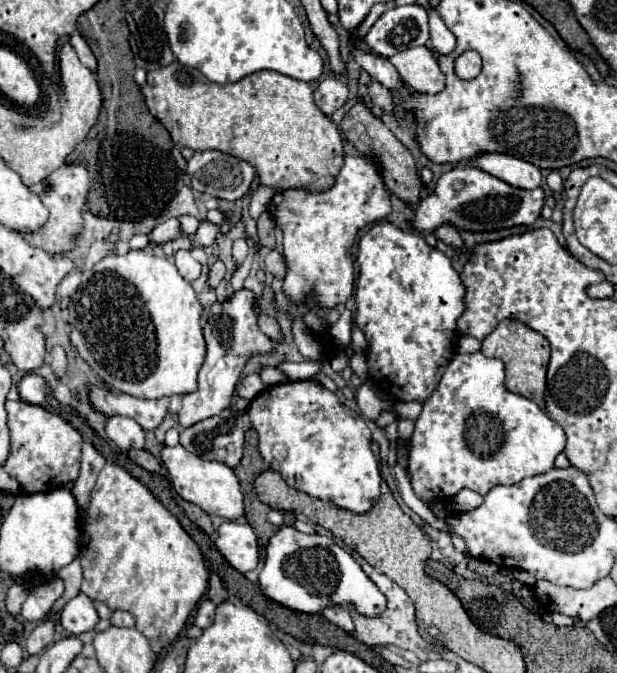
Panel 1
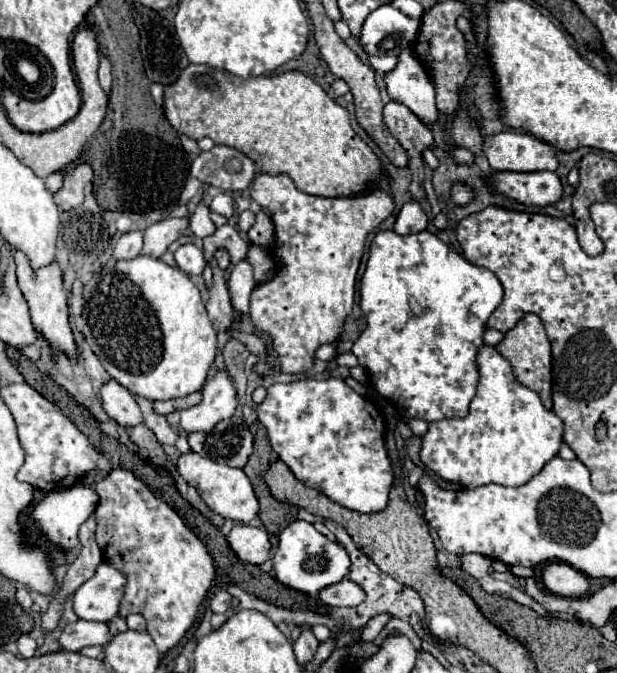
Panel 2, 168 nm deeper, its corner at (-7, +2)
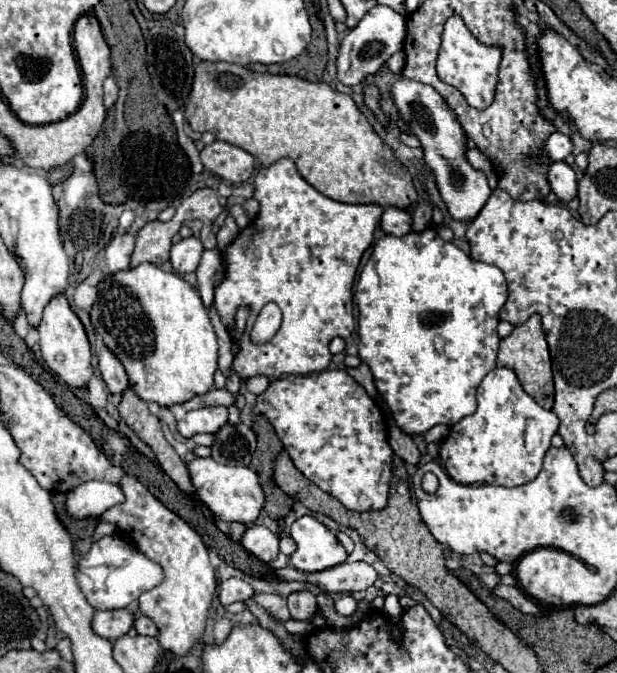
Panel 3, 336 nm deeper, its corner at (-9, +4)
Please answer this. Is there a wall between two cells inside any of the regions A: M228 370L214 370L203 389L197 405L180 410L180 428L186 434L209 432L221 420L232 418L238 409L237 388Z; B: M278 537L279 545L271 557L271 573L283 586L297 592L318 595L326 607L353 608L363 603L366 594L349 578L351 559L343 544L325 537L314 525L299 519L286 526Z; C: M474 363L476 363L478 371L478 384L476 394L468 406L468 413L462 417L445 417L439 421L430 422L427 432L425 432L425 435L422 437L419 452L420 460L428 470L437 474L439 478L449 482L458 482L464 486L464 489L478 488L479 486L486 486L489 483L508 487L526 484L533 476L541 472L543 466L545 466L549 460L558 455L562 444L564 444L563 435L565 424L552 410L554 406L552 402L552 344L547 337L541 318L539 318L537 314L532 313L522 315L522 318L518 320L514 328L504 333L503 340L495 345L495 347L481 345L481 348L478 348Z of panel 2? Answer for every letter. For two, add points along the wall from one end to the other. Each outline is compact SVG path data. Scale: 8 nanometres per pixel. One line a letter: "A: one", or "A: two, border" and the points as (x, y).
A: one
B: two, border (348, 578), (343, 578), (324, 587), (317, 594)
C: two, border (493, 347), (508, 361), (514, 377), (522, 385), (532, 389), (542, 403), (551, 409)

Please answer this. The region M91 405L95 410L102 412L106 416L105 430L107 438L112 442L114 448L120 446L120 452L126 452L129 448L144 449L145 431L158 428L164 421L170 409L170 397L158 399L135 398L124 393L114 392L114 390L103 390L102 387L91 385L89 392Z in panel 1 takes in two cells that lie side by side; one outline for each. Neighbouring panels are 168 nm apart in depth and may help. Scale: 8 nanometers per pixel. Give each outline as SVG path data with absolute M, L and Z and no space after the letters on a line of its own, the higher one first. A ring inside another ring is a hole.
M91 385L89 392L91 405L105 416L119 415L133 418L144 431L158 428L170 409L170 397L158 399L135 398L114 390L103 390L102 387Z
M110 415L105 420L107 438L114 448L120 446L120 452L126 452L129 448L145 448L145 431L133 418Z

